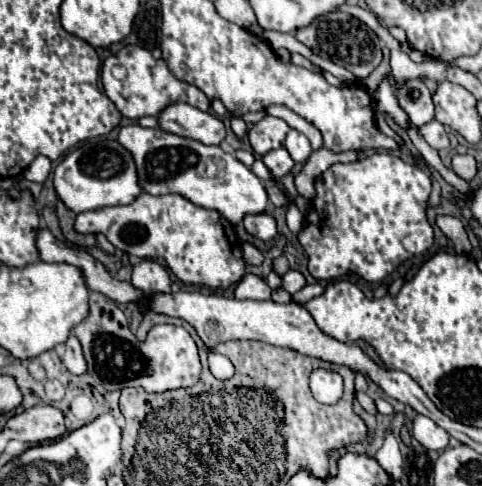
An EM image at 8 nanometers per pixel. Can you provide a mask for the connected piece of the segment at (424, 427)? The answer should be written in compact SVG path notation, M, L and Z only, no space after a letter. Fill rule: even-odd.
M421 414L415 416L411 434L419 444L423 444L429 450L439 450L441 452L449 446L449 434L441 426L437 426L431 418L421 416Z

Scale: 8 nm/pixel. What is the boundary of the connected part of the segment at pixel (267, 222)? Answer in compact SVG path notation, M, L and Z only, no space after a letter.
M267 212L265 214L249 214L243 222L245 222L245 230L259 240L271 240L277 236L275 220Z

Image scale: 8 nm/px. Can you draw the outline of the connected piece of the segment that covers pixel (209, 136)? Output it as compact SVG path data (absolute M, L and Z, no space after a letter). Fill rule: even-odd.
M183 102L171 104L159 114L159 128L203 144L219 144L225 138L225 124L221 118Z

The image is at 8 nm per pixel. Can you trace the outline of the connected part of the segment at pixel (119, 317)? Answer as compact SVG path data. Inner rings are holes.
M91 292L89 316L73 328L73 334L83 346L83 354L89 366L89 374L101 378L101 386L107 390L143 388L145 392L167 392L175 388L193 386L201 374L201 362L193 338L173 324L153 326L145 342L139 342L129 330L129 322L123 310L99 292Z

